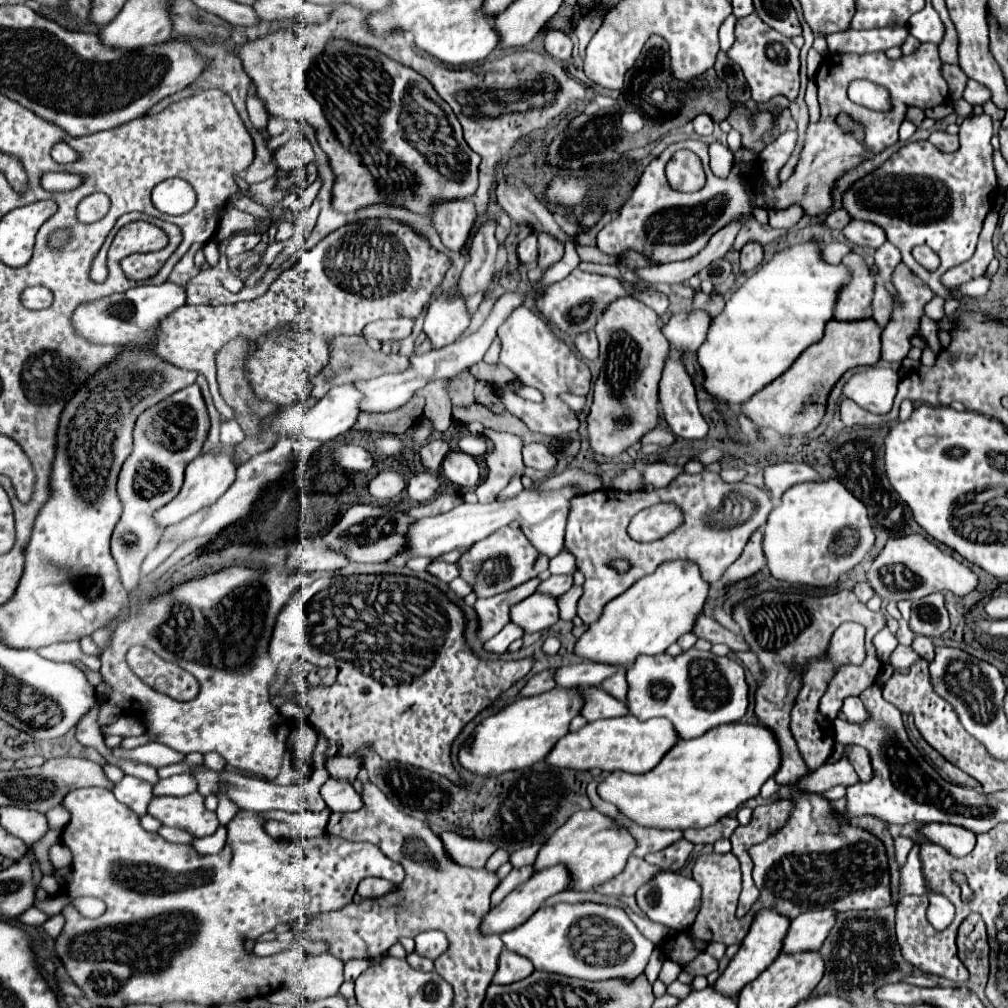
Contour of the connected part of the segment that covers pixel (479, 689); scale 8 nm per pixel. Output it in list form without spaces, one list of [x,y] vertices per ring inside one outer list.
[[[350,575],[350,577],[322,577],[316,579],[312,585],[306,585],[302,589],[298,589],[298,593],[292,597],[292,601],[282,609],[282,613],[278,615],[276,627],[274,627],[274,635],[270,641],[270,653],[276,657],[294,657],[298,655],[298,659],[308,659],[308,655],[312,653],[312,663],[314,665],[322,665],[322,667],[338,667],[338,679],[334,685],[334,691],[308,691],[306,699],[310,695],[314,697],[312,701],[306,701],[306,707],[312,709],[312,713],[308,715],[308,721],[312,725],[316,725],[316,729],[320,733],[324,733],[330,739],[330,753],[328,757],[334,755],[352,755],[358,747],[362,745],[374,745],[376,753],[386,759],[386,761],[400,761],[400,763],[408,763],[420,769],[428,769],[440,775],[446,775],[448,779],[452,779],[456,783],[458,775],[452,769],[450,763],[450,745],[456,739],[456,735],[464,729],[466,723],[470,723],[482,709],[486,709],[488,705],[492,705],[492,701],[506,691],[512,683],[516,683],[518,679],[522,679],[530,667],[532,667],[532,659],[522,659],[522,661],[482,661],[478,657],[472,655],[472,651],[468,649],[468,645],[464,643],[464,613],[456,607],[450,605],[450,601],[446,599],[444,593],[440,593],[436,587],[432,587],[426,581],[420,581],[416,577],[404,577],[404,575]]]

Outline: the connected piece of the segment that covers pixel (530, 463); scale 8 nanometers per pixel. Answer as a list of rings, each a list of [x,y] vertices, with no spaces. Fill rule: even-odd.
[[[528,443],[522,449],[522,457],[524,457],[526,467],[540,469],[540,471],[550,471],[558,463],[554,453],[550,453],[550,449],[546,445],[542,445],[542,443]]]

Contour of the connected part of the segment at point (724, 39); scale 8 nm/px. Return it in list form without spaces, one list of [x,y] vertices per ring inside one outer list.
[[[730,15],[722,27],[720,27],[720,45],[722,45],[722,51],[728,51],[734,43],[734,29],[735,29],[736,17]]]

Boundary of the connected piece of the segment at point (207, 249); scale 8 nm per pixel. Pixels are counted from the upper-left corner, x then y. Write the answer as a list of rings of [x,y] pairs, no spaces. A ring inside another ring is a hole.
[[[210,240],[202,250],[204,252],[206,261],[212,267],[216,266],[220,257],[218,243],[216,243],[214,240]]]

